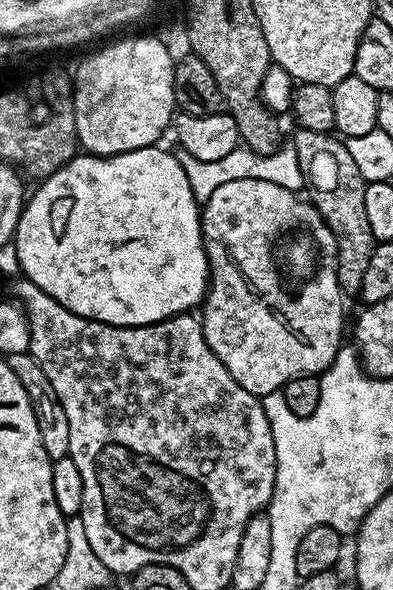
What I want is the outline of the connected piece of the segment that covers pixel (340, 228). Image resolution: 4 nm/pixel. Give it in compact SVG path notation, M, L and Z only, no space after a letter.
M297 129L296 135L290 138L290 144L298 156L306 171L306 186L310 193L310 201L315 206L316 211L326 220L330 232L334 232L334 240L338 244L338 264L336 265L336 275L340 292L345 296L359 295L362 288L362 276L366 276L366 268L370 268L370 256L376 251L377 241L374 232L370 232L370 223L366 217L366 182L358 167L354 164L345 143L339 137L331 133L310 132L309 130Z

